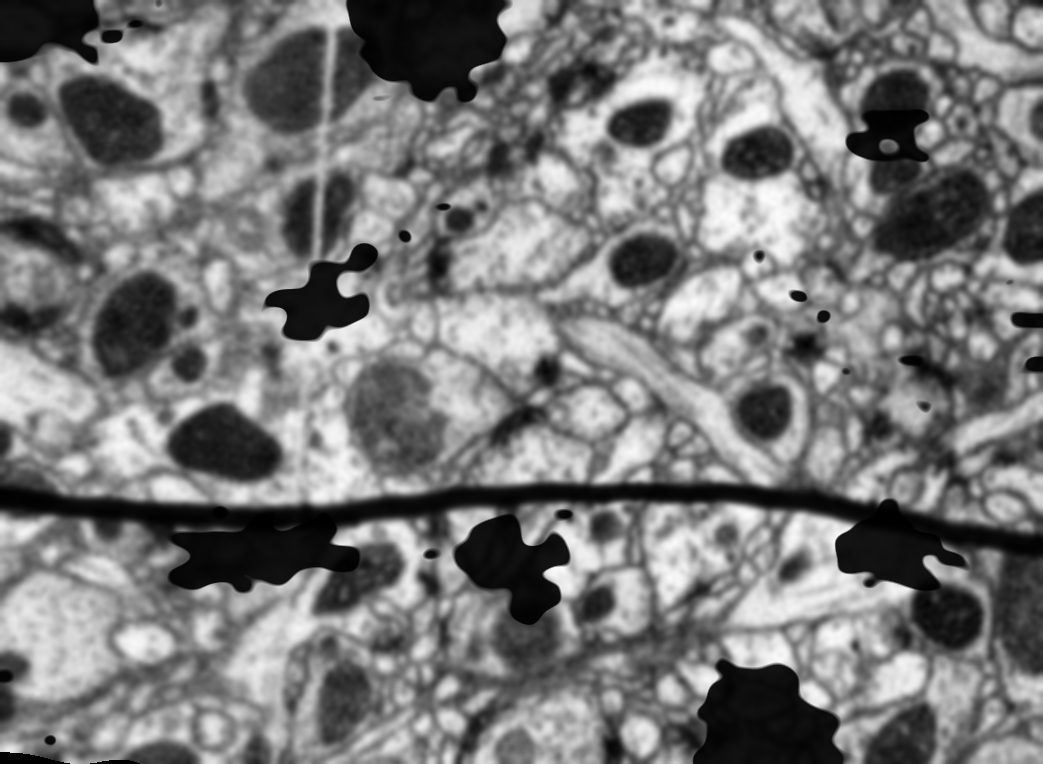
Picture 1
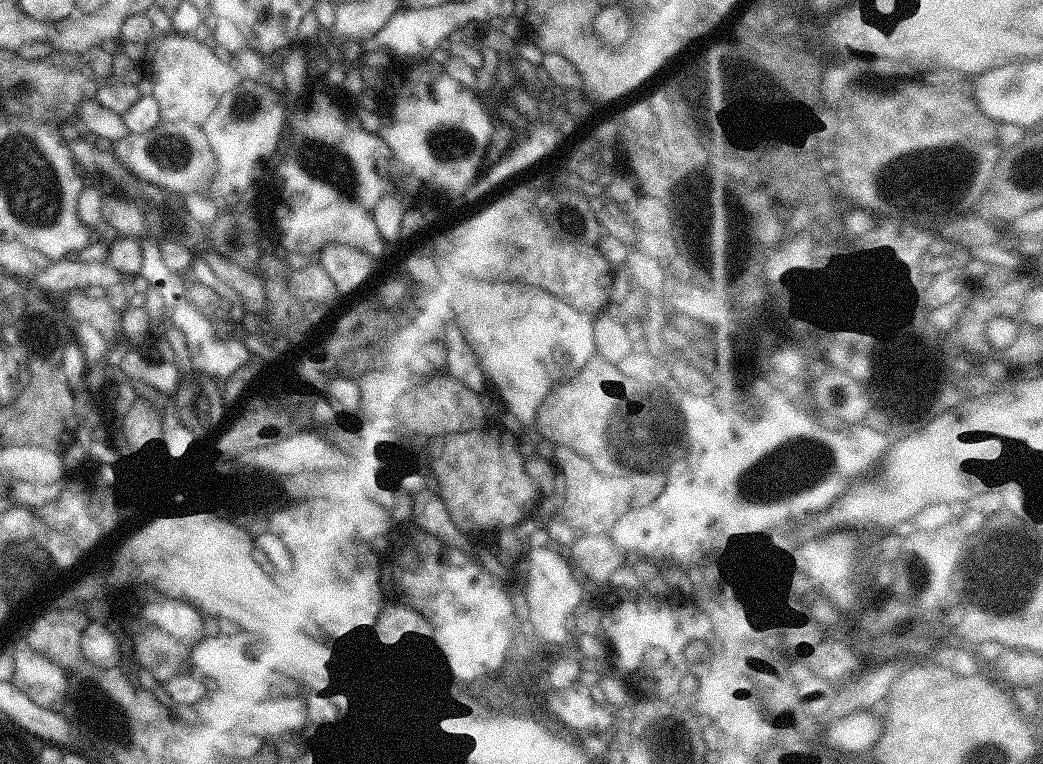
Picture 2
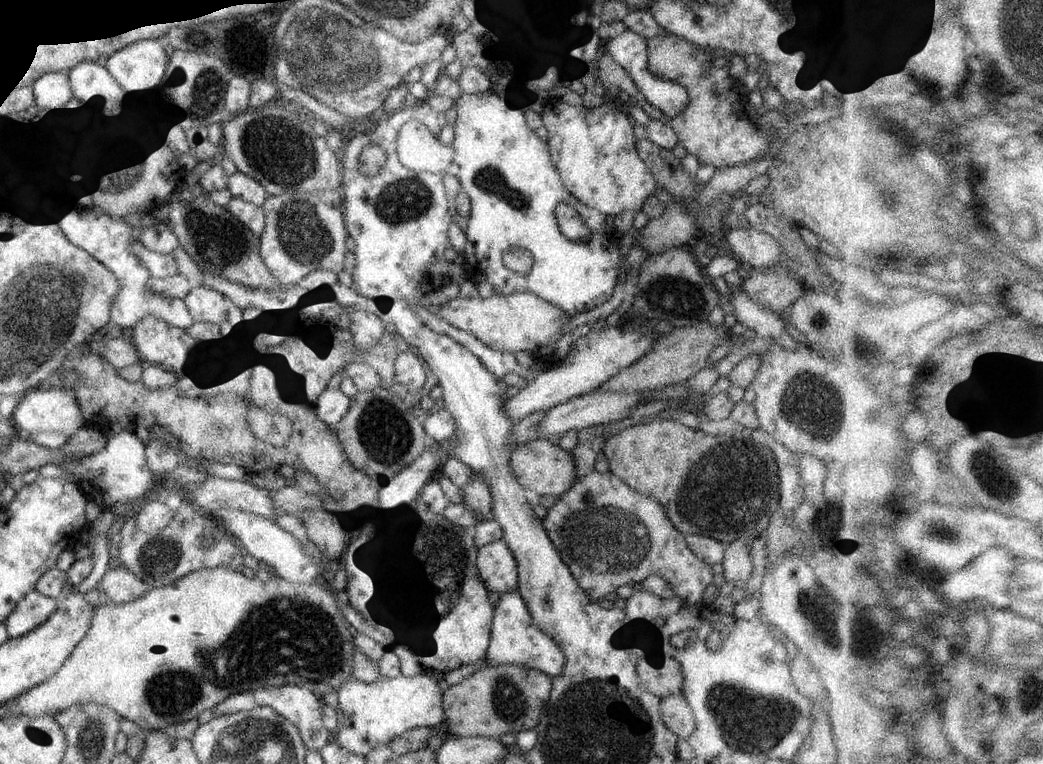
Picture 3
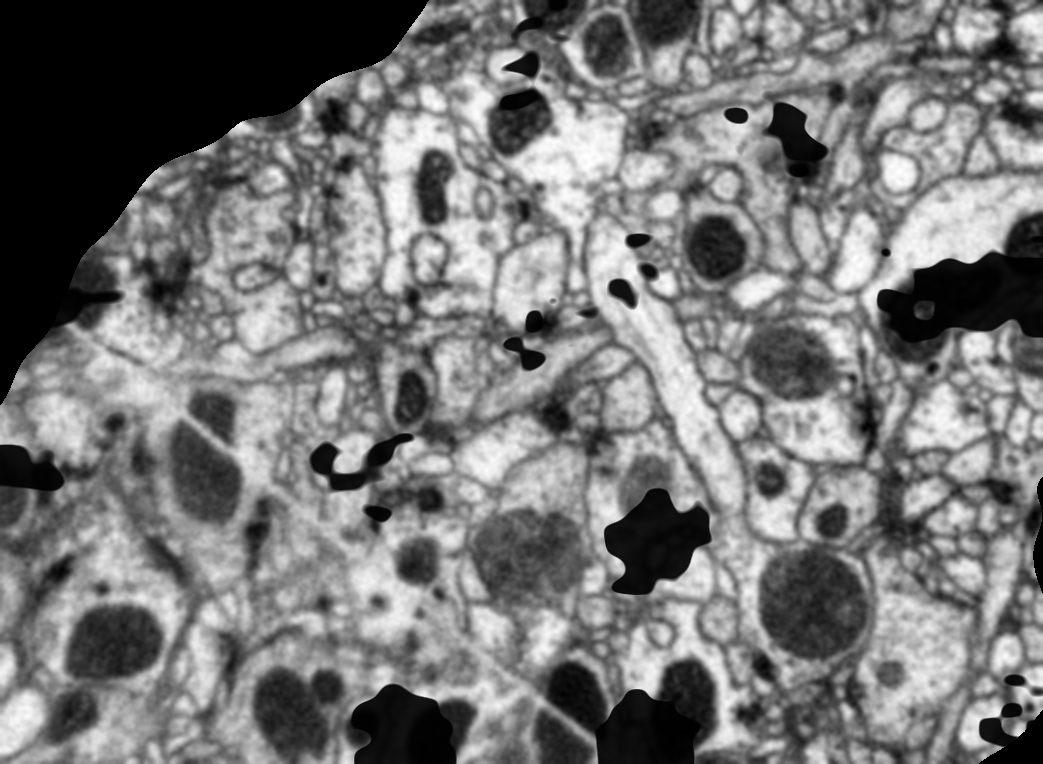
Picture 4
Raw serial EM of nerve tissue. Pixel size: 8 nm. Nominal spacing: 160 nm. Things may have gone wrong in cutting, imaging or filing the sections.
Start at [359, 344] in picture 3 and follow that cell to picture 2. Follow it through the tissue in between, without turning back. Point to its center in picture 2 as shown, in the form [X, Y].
[313, 284]

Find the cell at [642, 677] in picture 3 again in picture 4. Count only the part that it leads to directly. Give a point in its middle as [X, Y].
[720, 616]

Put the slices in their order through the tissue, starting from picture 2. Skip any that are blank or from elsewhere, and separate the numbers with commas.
2, 1, 4, 3

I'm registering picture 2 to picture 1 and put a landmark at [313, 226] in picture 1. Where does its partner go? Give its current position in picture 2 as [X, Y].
[723, 251]

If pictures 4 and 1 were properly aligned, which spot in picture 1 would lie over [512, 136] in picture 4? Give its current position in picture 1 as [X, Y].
[747, 153]

